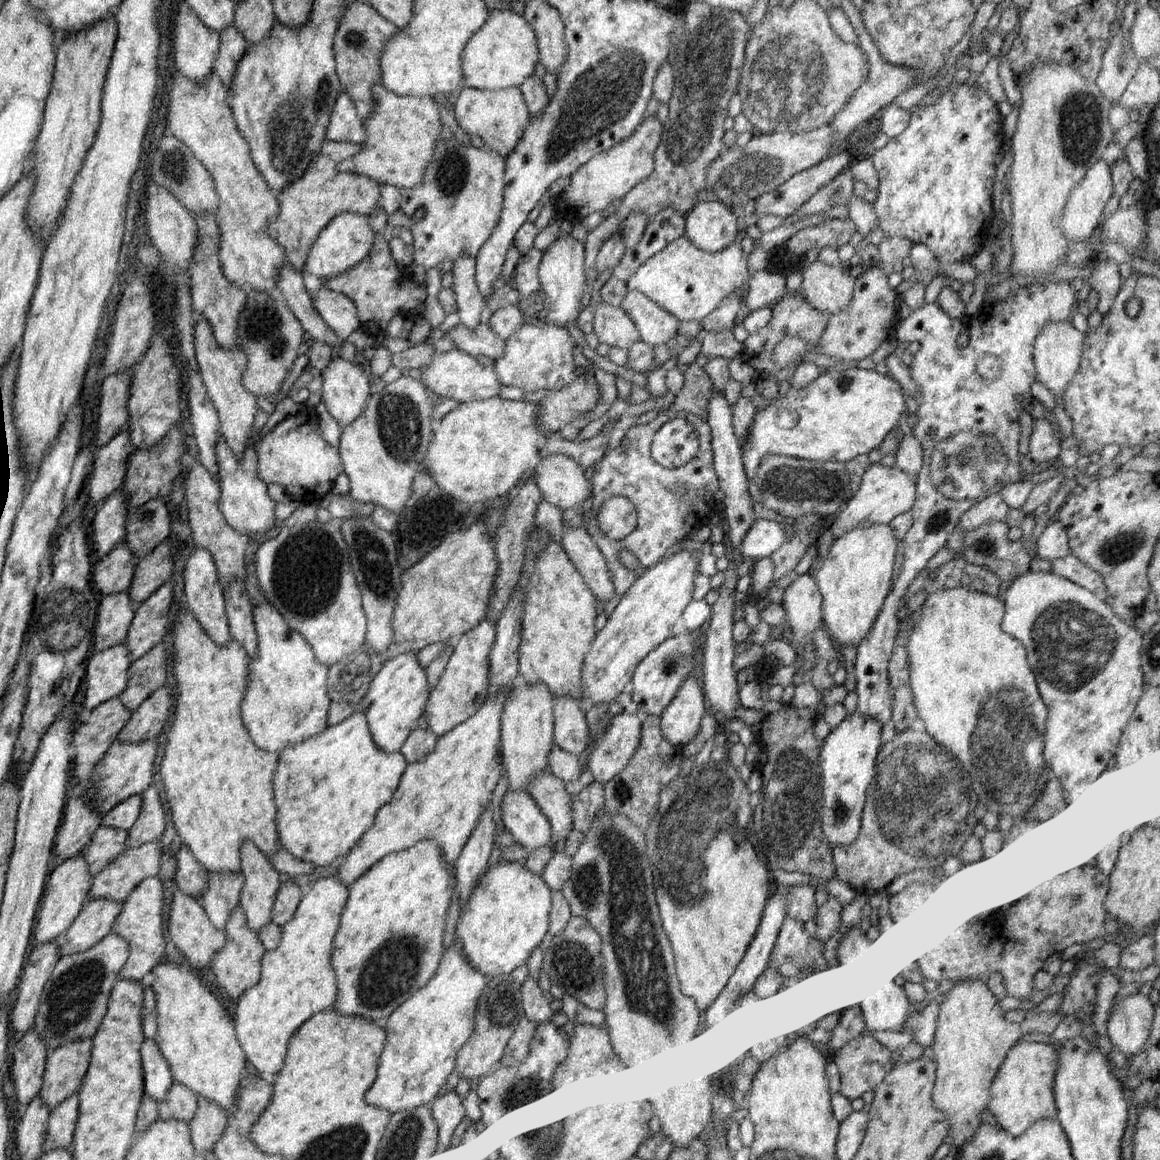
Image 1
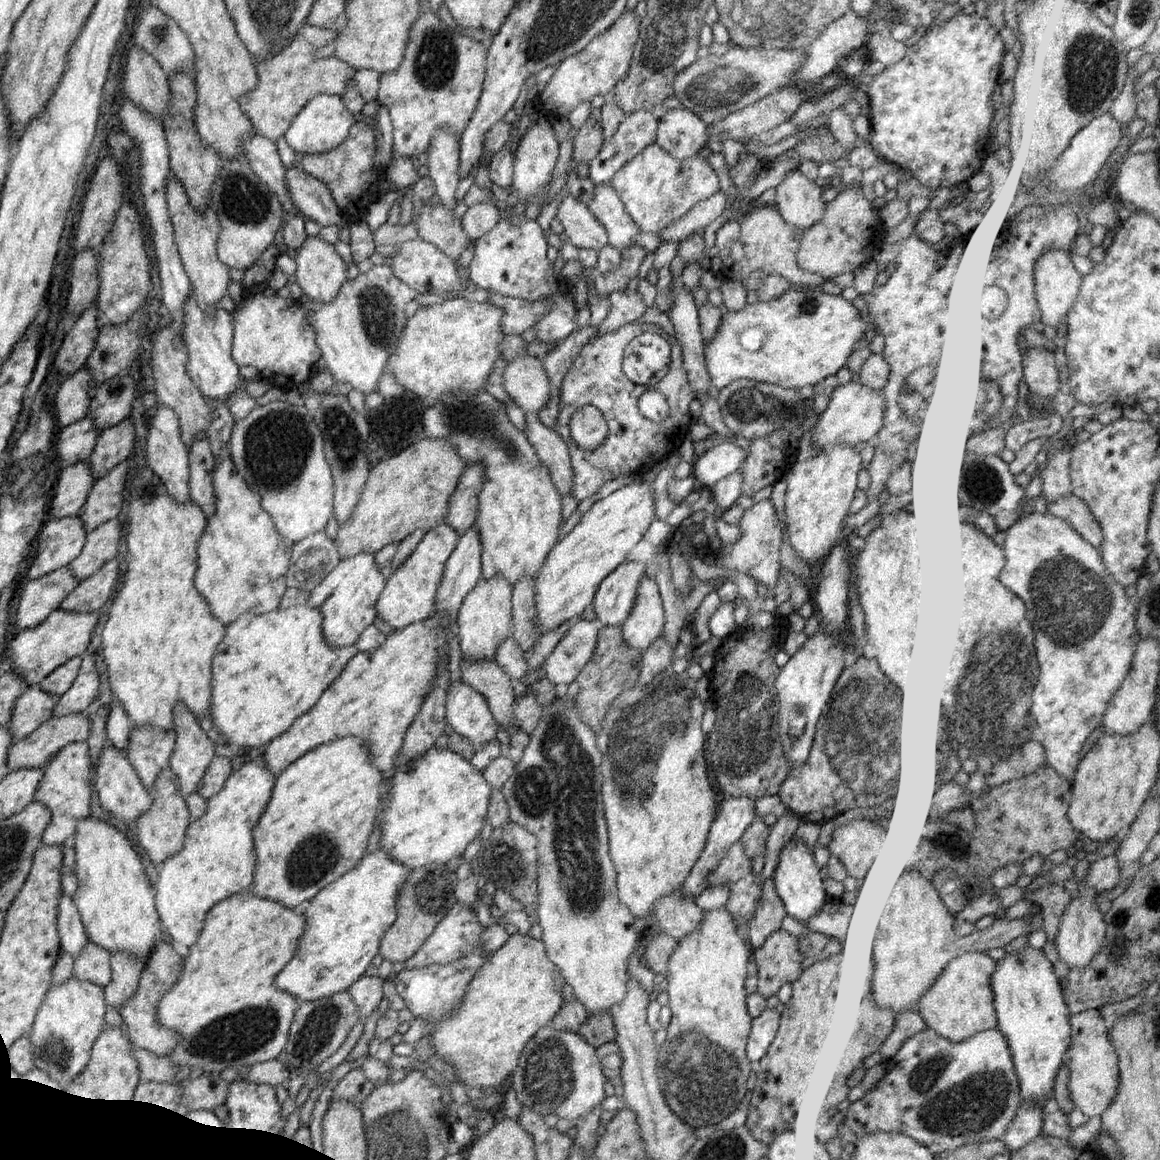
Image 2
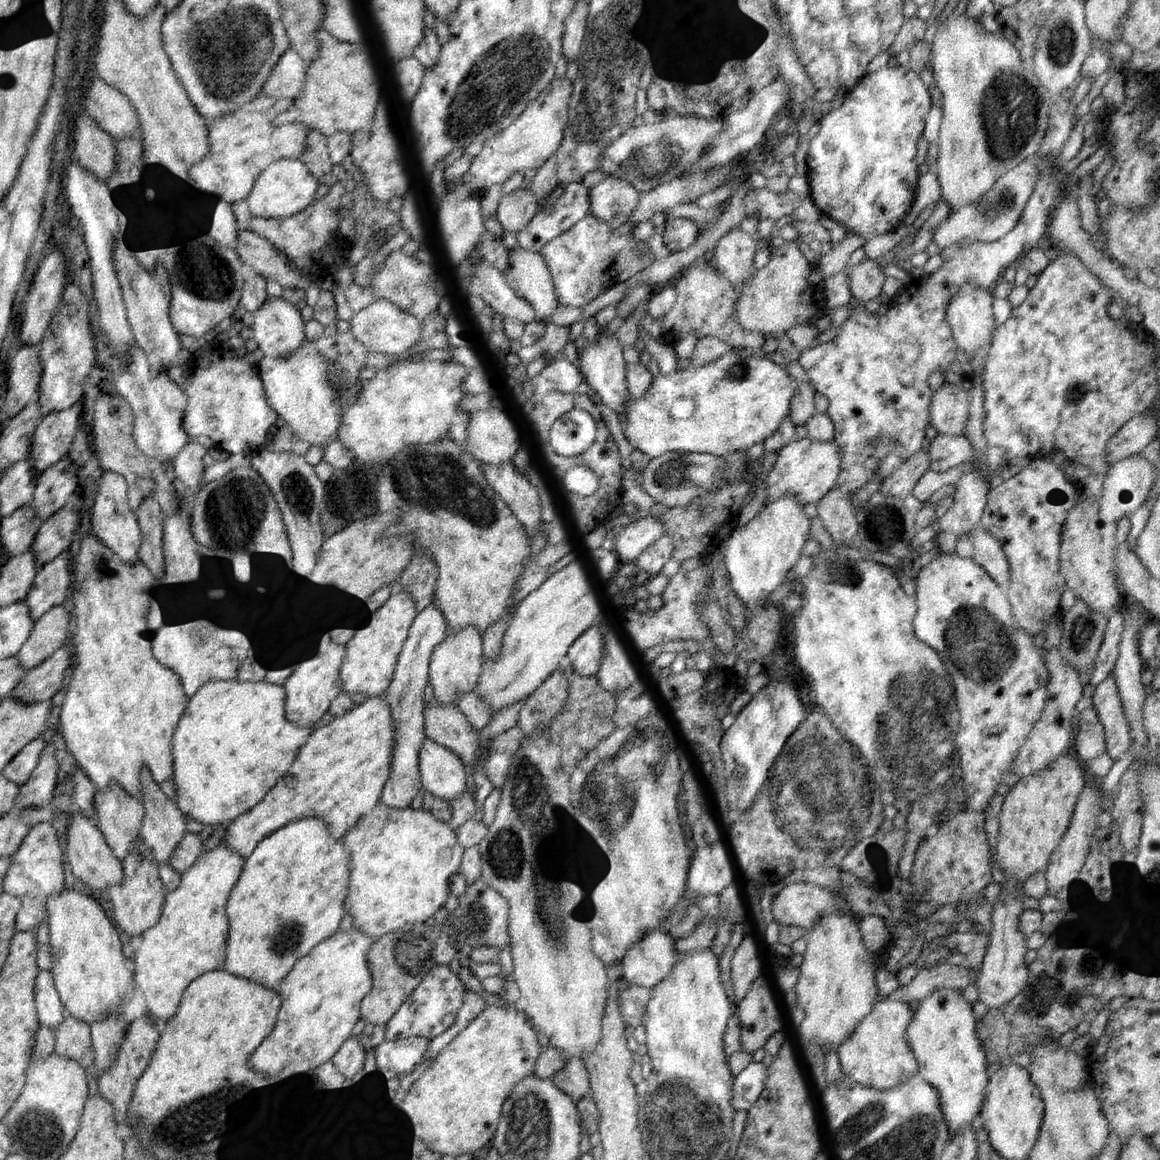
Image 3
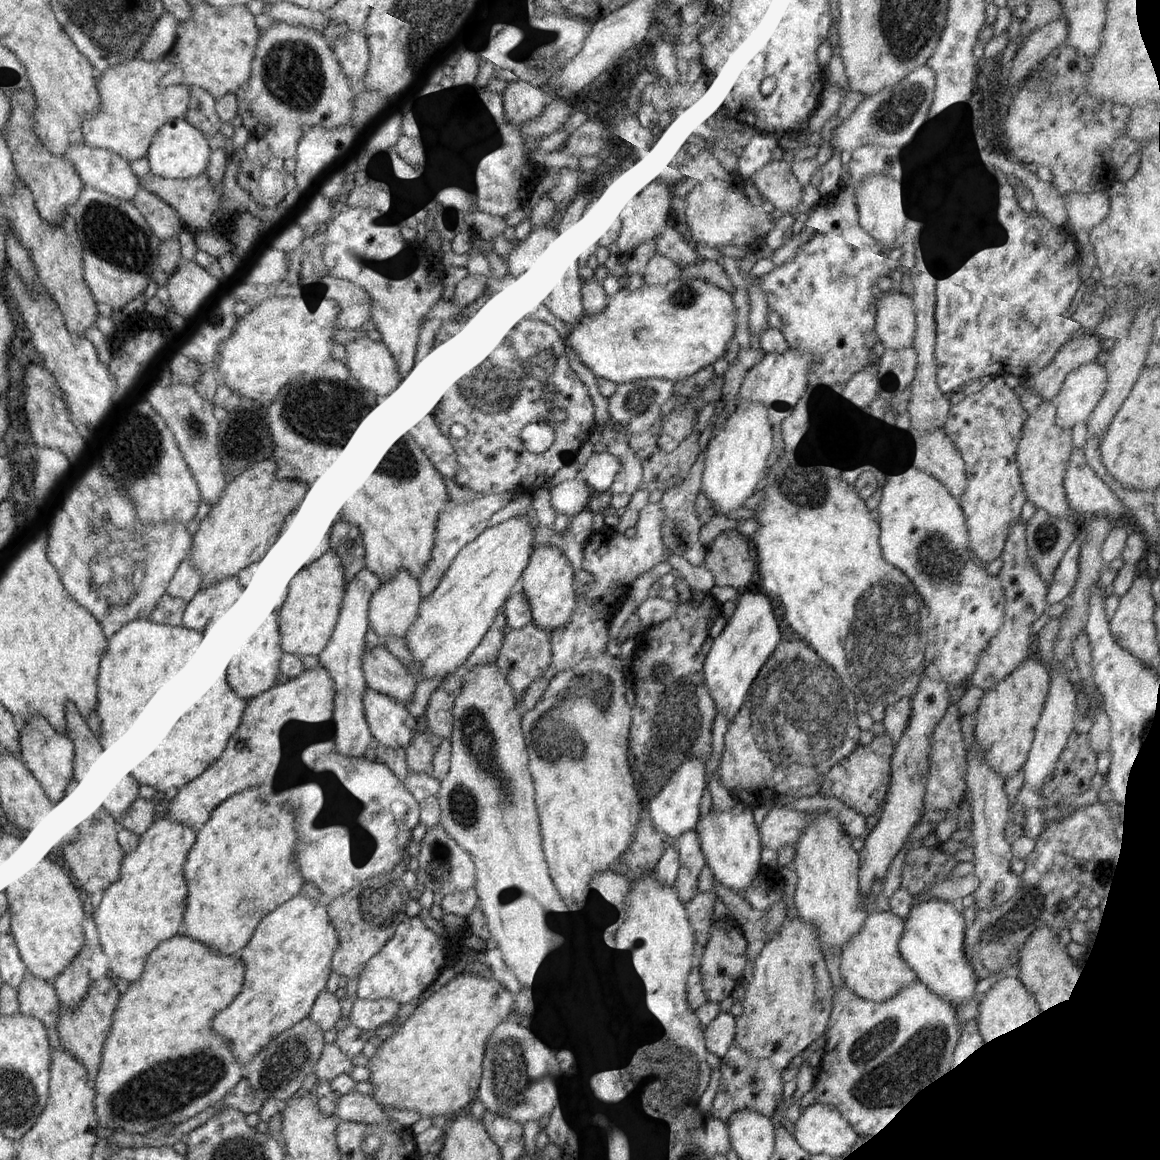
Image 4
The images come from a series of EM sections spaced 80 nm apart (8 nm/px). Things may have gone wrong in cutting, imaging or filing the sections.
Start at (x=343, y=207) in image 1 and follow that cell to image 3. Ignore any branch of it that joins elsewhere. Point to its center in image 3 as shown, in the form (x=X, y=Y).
(x=244, y=142)

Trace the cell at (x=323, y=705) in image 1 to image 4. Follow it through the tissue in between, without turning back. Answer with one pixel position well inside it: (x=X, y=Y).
(x=111, y=562)

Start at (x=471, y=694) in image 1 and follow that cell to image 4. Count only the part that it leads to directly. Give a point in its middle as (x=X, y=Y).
(x=315, y=592)

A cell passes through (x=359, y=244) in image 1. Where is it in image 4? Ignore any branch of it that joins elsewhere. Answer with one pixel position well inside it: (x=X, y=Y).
(x=180, y=151)

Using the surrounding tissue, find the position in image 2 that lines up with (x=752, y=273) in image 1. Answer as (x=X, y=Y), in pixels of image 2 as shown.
(x=726, y=187)

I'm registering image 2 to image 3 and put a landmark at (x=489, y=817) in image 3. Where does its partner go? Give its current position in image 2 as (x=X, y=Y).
(x=515, y=755)

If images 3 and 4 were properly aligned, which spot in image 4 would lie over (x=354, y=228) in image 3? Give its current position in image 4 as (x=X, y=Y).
(x=258, y=195)

